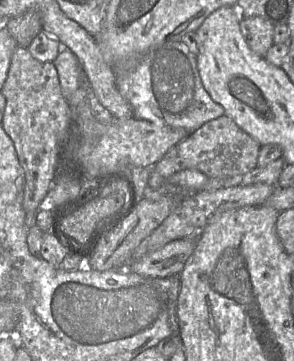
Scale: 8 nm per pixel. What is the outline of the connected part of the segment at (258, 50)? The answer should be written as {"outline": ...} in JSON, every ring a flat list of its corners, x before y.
{"outline":[[255,16,242,18,240,29,250,49,259,56,265,57,274,44,274,25,262,17]]}

